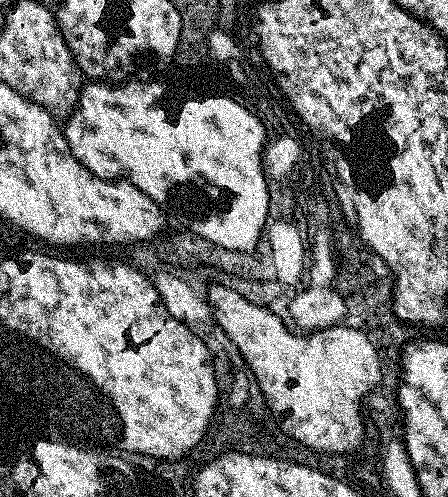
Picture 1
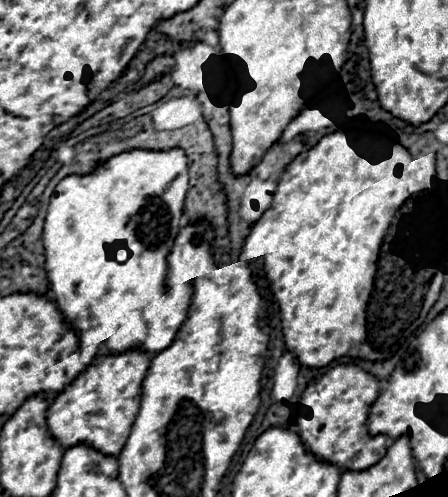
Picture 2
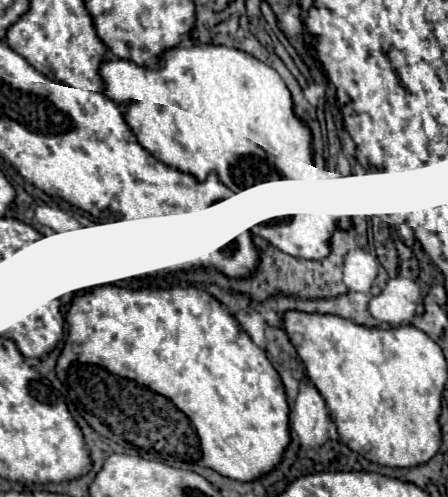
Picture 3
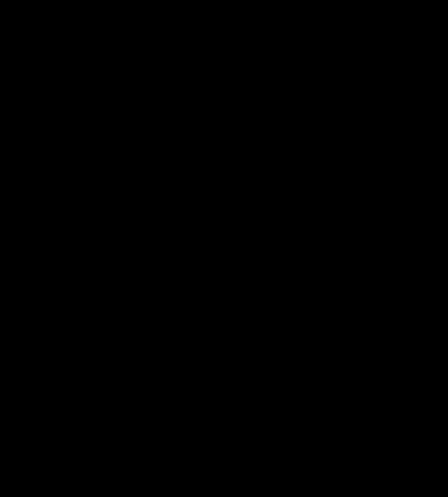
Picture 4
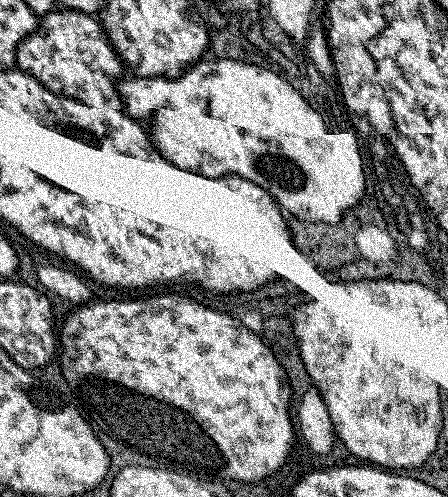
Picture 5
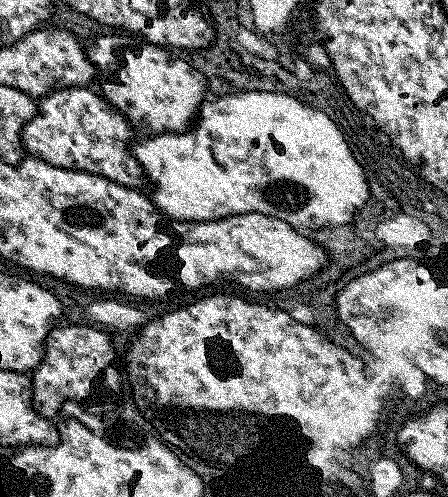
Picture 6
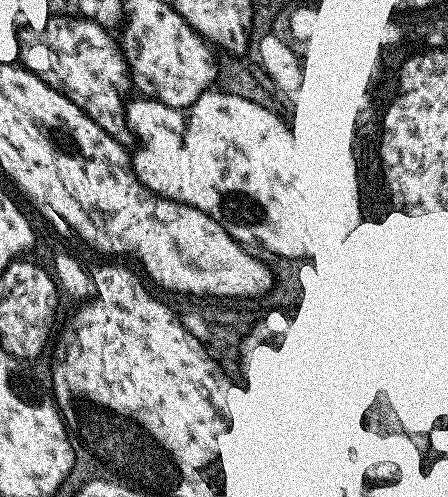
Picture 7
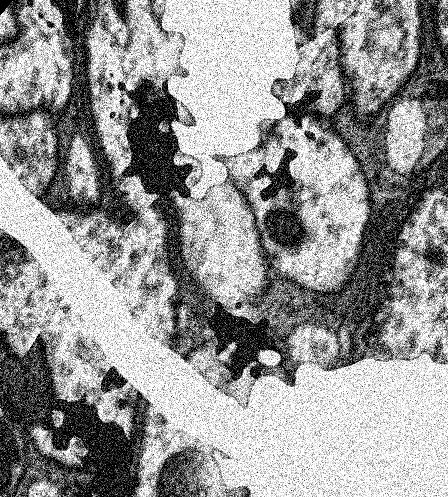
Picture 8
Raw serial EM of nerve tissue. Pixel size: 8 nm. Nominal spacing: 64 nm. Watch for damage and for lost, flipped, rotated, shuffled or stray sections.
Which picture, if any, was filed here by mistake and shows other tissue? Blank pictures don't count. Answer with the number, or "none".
none

